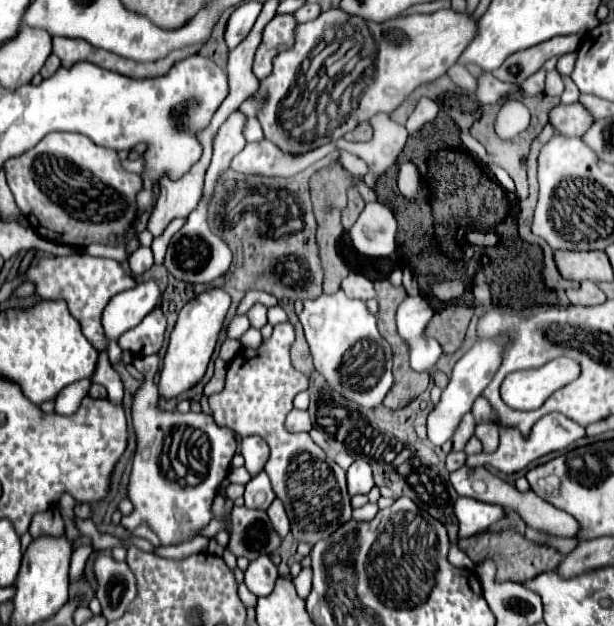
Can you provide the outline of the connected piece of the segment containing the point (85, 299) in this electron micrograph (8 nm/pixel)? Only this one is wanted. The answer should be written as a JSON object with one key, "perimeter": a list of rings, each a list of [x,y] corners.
{"perimeter":[[[76,254],[64,258],[40,258],[38,262],[32,262],[28,266],[22,278],[24,282],[32,282],[36,286],[38,298],[64,300],[70,308],[70,314],[80,322],[84,336],[92,342],[92,346],[98,352],[108,350],[108,338],[102,326],[102,310],[106,308],[112,296],[136,286],[136,280],[124,272],[120,262],[112,258],[92,258],[88,254]]]}

